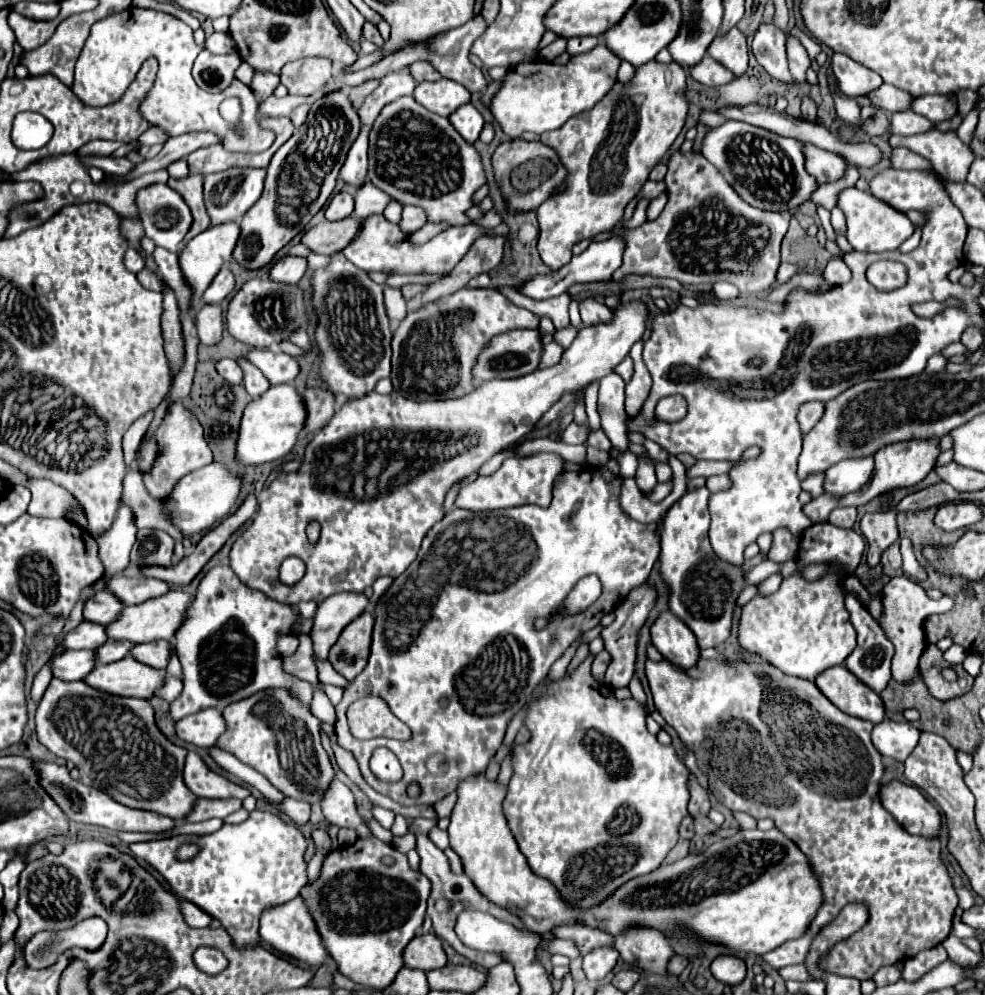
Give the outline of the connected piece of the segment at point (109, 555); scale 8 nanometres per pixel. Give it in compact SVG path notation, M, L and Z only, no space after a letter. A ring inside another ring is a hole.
M122 504L112 528L104 534L104 538L96 538L100 546L100 560L104 562L106 576L114 576L122 572L130 564L130 550L136 536L134 516L130 506Z

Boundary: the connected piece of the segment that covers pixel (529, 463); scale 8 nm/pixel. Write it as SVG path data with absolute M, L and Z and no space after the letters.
M540 452L527 458L510 457L504 460L500 470L490 476L478 476L472 484L464 486L458 494L456 508L482 512L482 510L498 510L512 508L522 504L538 504L542 508L550 505L552 500L552 482L560 472L564 472L564 460L554 452Z

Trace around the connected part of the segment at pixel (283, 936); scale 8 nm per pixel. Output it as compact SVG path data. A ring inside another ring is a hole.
M296 896L290 902L264 910L260 916L260 938L274 950L296 958L302 966L322 966L324 964L324 956L326 956L324 944L318 934L316 922L312 920L310 910L306 902L302 900L302 896Z

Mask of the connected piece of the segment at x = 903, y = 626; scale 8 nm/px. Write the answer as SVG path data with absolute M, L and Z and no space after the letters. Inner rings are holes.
M898 576L898 578L892 578L886 586L884 586L884 592L882 596L880 594L872 594L870 596L870 604L868 604L868 610L872 614L874 620L880 620L880 626L884 628L886 636L892 640L894 648L896 648L896 654L892 658L892 678L894 680L910 680L912 678L912 668L918 668L918 660L920 660L920 654L924 652L926 648L926 636L924 636L924 630L920 628L920 622L932 614L942 614L944 612L944 598L940 600L932 600L926 590L922 588L922 584L918 584L916 580L912 578L906 578L906 576Z

